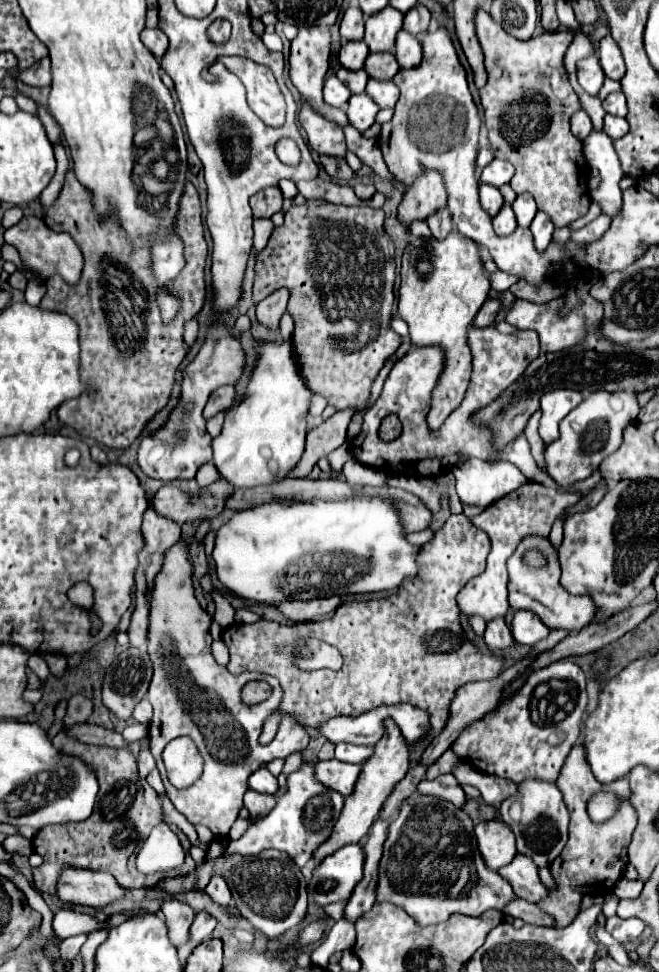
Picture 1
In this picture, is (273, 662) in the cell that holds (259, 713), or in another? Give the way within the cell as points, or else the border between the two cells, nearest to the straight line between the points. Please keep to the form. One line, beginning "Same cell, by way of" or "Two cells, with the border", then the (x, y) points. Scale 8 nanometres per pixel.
Two cells, with the border (227, 667), (227, 670), (234, 675), (251, 671), (278, 678), (284, 692), (280, 710)

